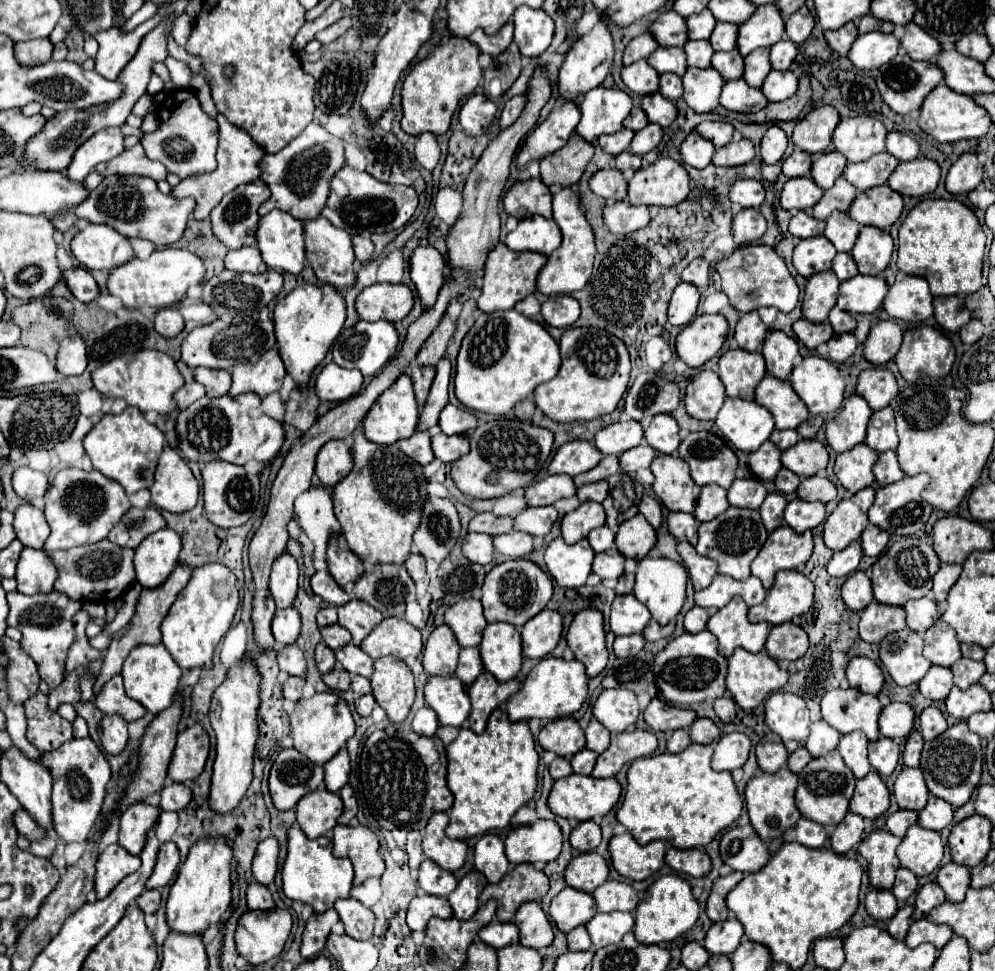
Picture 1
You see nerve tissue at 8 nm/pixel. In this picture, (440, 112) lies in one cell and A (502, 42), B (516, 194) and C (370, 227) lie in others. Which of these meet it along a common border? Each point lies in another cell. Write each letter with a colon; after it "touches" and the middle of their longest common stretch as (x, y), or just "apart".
A: touches (474, 44)
B: apart
C: apart

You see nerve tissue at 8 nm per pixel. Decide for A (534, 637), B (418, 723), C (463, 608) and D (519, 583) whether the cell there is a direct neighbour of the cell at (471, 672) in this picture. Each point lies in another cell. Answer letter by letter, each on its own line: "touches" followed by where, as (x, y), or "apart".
A: apart
B: apart
C: touches (469, 646)
D: apart

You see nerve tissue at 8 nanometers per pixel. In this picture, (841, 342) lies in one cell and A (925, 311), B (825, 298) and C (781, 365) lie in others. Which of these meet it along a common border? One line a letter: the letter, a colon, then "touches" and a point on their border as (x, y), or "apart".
A: apart
B: apart
C: apart

